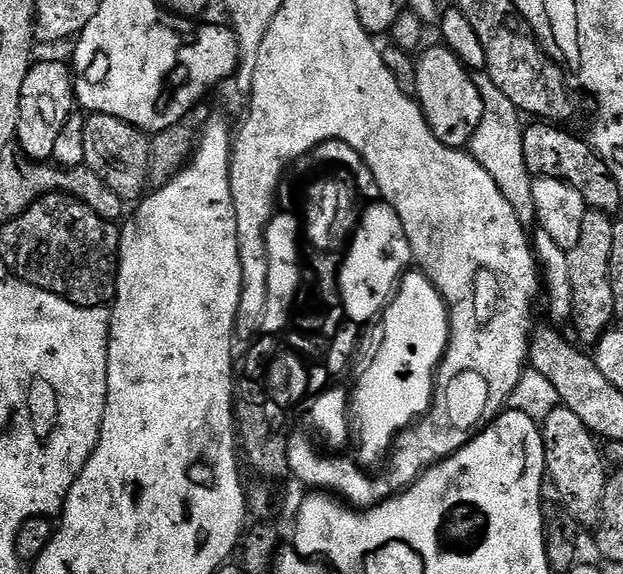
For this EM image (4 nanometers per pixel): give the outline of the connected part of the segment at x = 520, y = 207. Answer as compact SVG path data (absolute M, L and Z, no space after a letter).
M479 73L475 77L482 94L484 112L482 122L475 131L474 138L468 145L468 150L483 168L495 178L499 188L506 194L508 200L516 208L516 213L521 221L530 224L535 221L536 207L533 200L533 176L525 160L525 123L522 114L511 102L502 90L493 82L492 77L487 73Z

